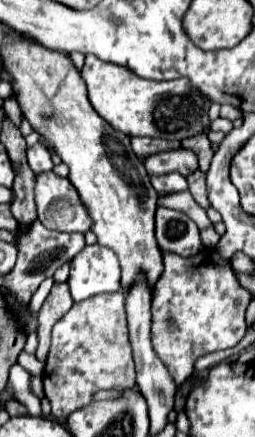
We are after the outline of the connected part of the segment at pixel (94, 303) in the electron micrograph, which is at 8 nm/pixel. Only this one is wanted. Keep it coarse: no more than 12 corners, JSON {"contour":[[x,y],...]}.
{"contour":[[124,295],[78,301],[42,375],[64,421],[136,385]]}

